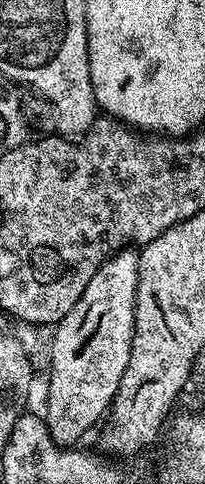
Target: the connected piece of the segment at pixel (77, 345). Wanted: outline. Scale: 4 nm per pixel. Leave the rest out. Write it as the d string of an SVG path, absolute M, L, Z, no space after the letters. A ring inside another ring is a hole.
M134 248L111 254L96 276L88 280L84 296L76 300L76 308L53 327L44 417L48 432L58 446L77 447L81 443L78 441L107 417L120 388L134 335L138 256L139 251Z

